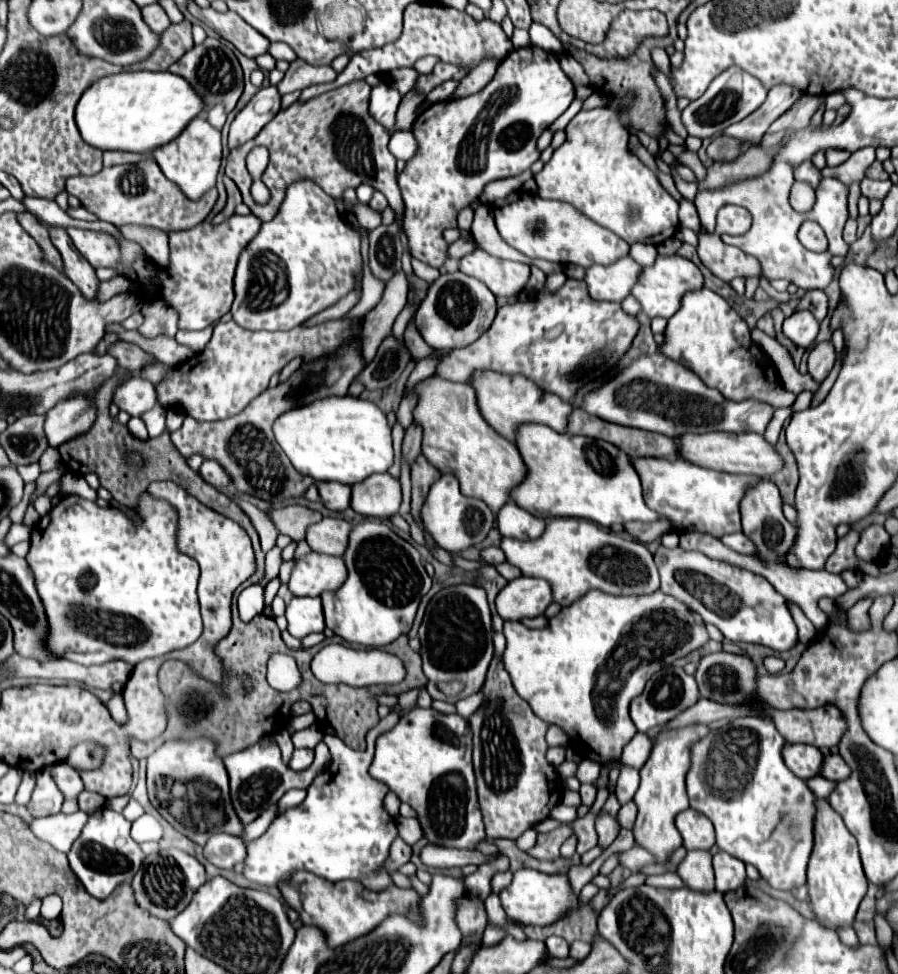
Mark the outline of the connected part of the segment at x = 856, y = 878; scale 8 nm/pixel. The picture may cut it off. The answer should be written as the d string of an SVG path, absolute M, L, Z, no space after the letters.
M817 798L815 810L817 810L813 822L815 846L807 868L807 888L811 906L817 920L823 922L827 928L851 926L857 906L867 892L867 878L859 860L857 840L855 836L851 836L851 832L843 824L843 818L829 806L827 800Z

